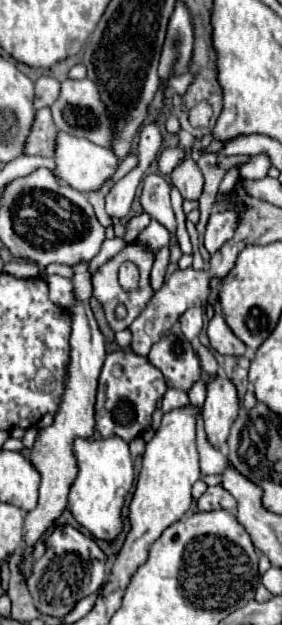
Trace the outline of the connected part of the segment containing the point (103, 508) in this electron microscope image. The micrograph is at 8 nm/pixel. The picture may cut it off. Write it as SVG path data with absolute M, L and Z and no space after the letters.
M122 438L82 440L74 442L78 458L78 476L70 488L68 508L76 522L84 526L96 540L114 542L122 532L122 506L134 484L134 464L128 452L128 444Z

